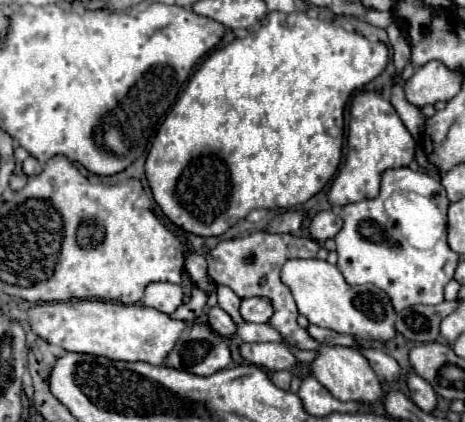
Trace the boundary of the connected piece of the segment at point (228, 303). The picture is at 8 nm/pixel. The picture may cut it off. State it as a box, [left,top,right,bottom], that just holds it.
[218,285,244,325]

